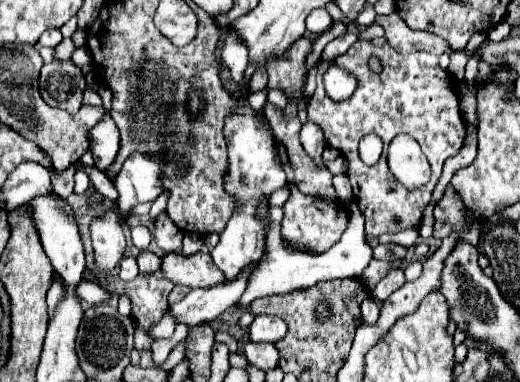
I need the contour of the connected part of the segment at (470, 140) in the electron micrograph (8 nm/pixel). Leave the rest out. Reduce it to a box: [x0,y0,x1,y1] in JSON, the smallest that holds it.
[440,122,478,196]

